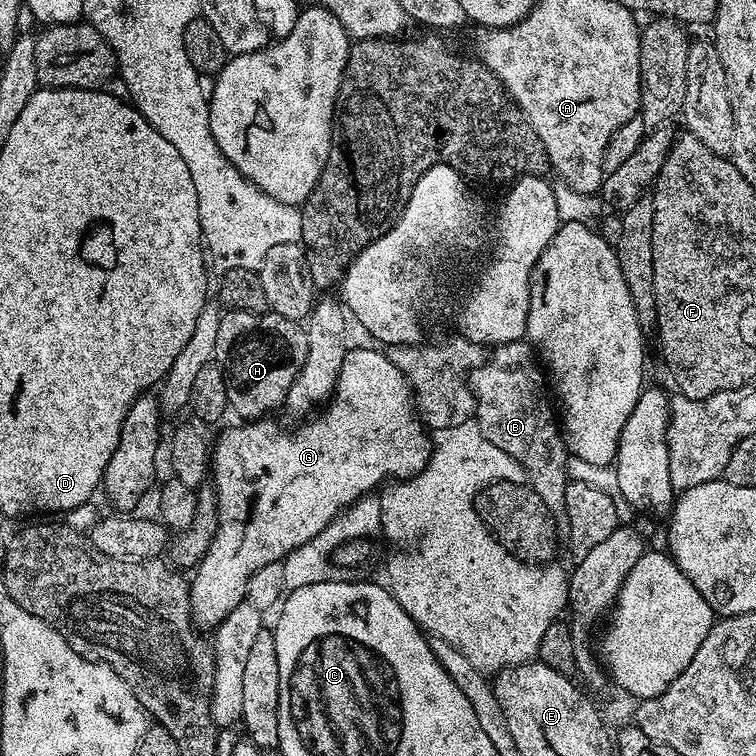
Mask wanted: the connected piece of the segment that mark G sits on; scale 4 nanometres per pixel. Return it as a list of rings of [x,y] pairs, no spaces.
[[[353,347],[348,351],[331,400],[319,414],[297,424],[300,425],[288,433],[272,418],[240,422],[237,428],[226,429],[217,438],[216,445],[211,445],[210,480],[216,485],[220,525],[210,542],[210,550],[190,576],[192,620],[201,630],[216,629],[228,612],[246,600],[248,580],[253,572],[267,564],[281,563],[341,511],[359,498],[375,493],[385,482],[416,476],[432,453],[432,441],[418,419],[414,393],[407,378],[387,354],[372,348]]]

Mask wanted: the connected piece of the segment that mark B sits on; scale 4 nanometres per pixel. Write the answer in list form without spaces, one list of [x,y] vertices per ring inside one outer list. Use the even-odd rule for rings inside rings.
[[[524,340],[495,345],[484,364],[472,371],[470,383],[476,399],[474,420],[482,434],[486,434],[498,450],[506,450],[510,458],[521,464],[527,483],[540,495],[542,502],[546,502],[552,515],[563,517],[566,486],[570,482],[570,453],[558,427],[553,401],[544,397],[546,376],[534,359],[533,349]]]

